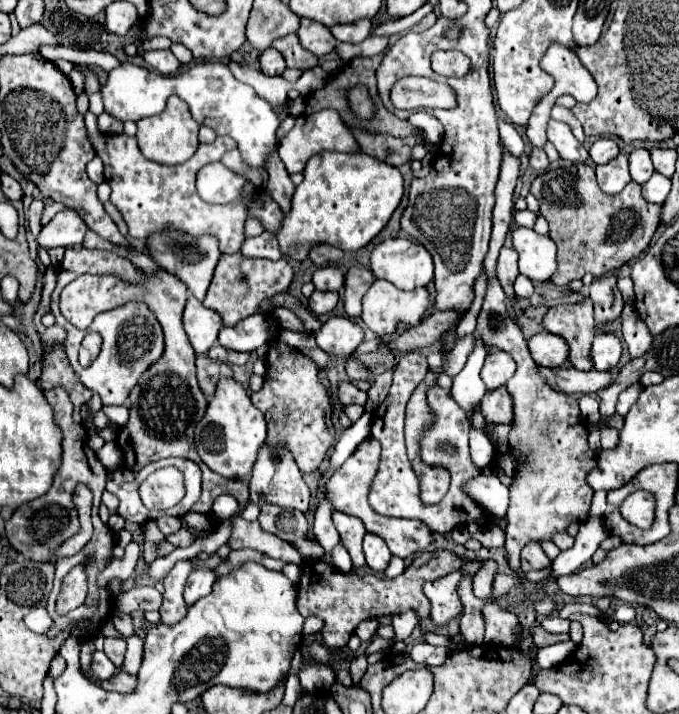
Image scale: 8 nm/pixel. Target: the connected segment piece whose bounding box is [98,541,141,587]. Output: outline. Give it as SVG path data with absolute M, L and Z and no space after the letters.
M132 541L125 548L126 553L122 559L113 558L106 571L98 575L100 587L106 587L109 578L117 578L126 581L134 576L137 562L140 558L140 544Z

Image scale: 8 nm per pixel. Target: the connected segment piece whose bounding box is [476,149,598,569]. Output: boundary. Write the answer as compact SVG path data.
M504 149L502 169L496 185L496 205L492 213L492 239L490 251L484 259L486 273L488 273L488 291L478 315L476 329L482 333L486 345L504 349L514 357L518 369L507 382L506 387L512 397L514 419L512 429L508 434L508 441L512 443L512 455L520 463L520 471L516 471L514 481L510 485L510 509L506 513L508 527L506 527L506 549L508 549L508 563L512 569L520 567L520 549L526 543L551 540L552 533L566 531L566 527L574 521L582 521L588 517L588 507L592 505L592 487L588 487L588 471L596 469L598 457L588 445L588 429L578 409L578 401L572 395L554 391L546 381L538 375L538 365L528 353L526 341L522 331L508 315L506 309L506 295L494 275L498 251L504 245L510 221L512 221L512 193L518 181L518 167L520 161L512 157Z

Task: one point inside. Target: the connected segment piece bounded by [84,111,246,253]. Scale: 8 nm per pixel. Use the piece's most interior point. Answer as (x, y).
(150, 196)

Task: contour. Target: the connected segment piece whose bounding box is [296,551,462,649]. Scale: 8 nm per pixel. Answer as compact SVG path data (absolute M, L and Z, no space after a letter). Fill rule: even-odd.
M424 551L396 579L386 579L376 575L366 575L362 579L354 575L350 579L320 559L304 561L302 581L298 583L296 607L302 617L308 617L308 615L322 617L324 627L320 633L324 643L328 647L340 649L348 643L350 635L354 633L358 623L364 619L374 619L380 615L400 615L406 611L416 611L420 619L426 619L426 616L430 614L431 605L426 595L422 593L422 585L426 581L450 575L452 571L458 571L460 567L462 567L462 559L452 551Z

